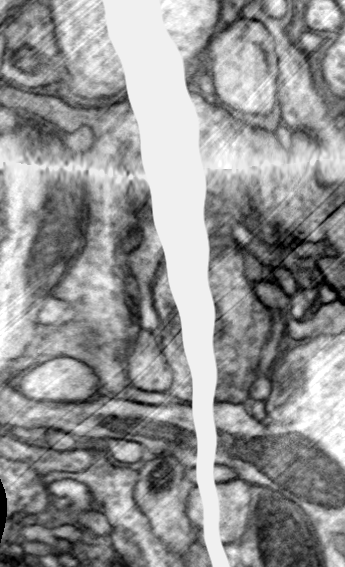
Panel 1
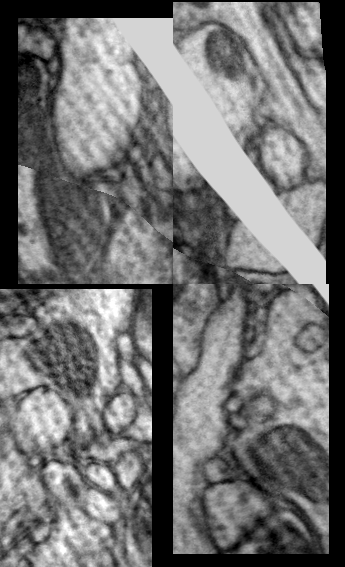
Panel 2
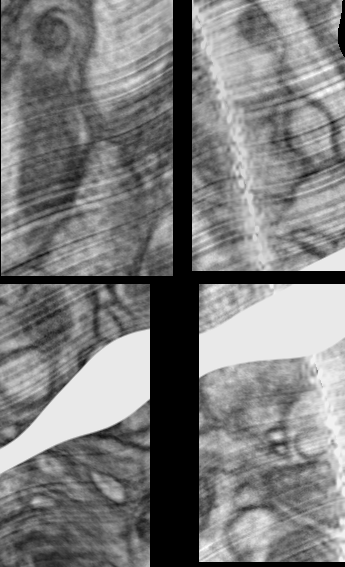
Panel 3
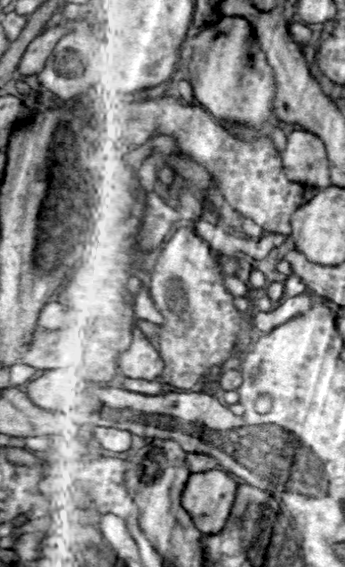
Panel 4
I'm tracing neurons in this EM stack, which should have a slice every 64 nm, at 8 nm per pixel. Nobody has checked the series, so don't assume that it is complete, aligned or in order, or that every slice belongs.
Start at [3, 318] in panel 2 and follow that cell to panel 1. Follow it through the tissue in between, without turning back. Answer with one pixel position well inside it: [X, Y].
[55, 312]

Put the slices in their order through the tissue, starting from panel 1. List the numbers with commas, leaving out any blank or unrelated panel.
1, 4, 3, 2

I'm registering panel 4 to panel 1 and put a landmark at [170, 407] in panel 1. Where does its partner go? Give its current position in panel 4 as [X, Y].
[161, 395]

